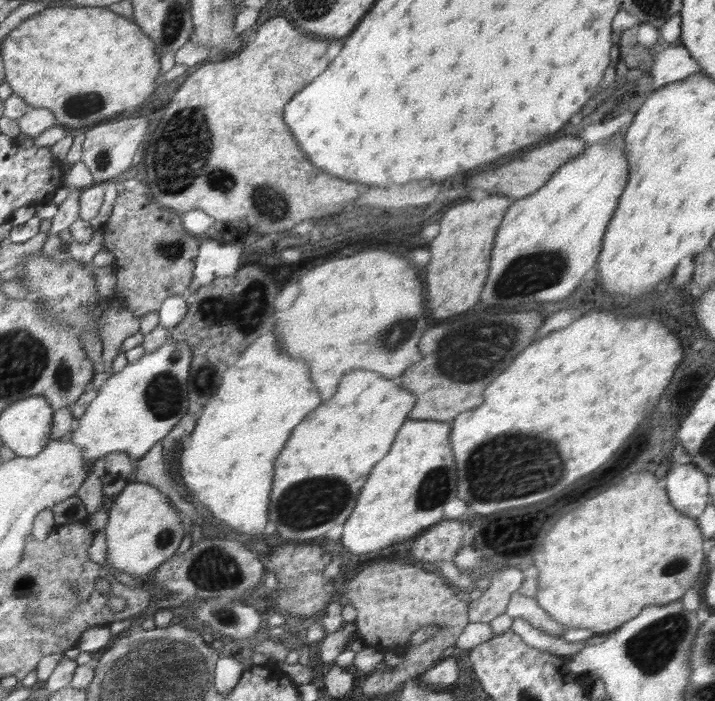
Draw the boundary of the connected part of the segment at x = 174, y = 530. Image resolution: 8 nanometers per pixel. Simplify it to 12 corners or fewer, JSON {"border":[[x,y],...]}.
{"border":[[129,484],[110,511],[106,561],[151,578],[186,536],[160,488]]}

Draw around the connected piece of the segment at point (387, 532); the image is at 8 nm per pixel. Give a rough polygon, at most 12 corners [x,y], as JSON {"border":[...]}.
{"border":[[407,419],[343,524],[352,554],[419,536],[457,497],[451,423]]}

